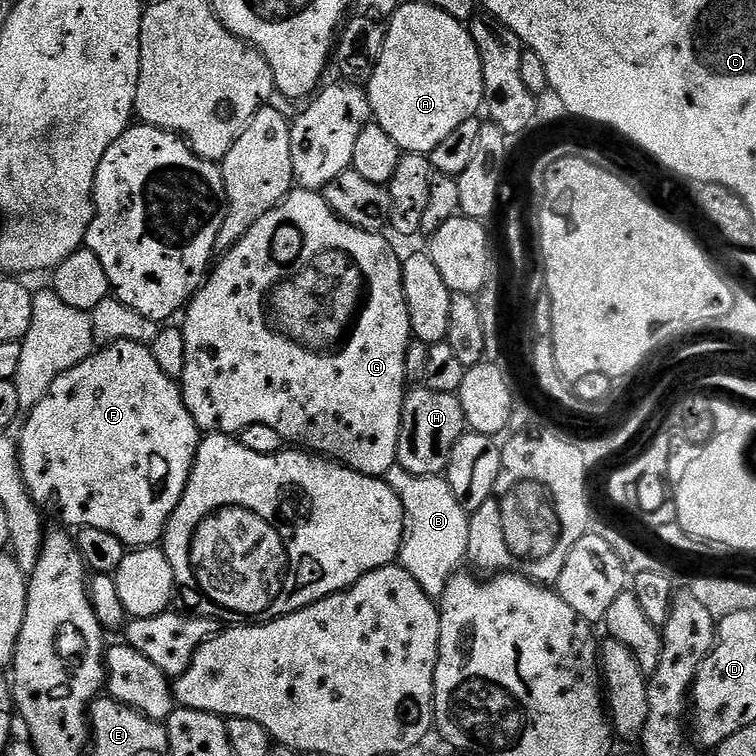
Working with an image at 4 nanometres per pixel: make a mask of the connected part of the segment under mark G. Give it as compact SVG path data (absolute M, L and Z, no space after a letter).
M297 187L288 193L278 206L274 206L233 248L215 261L196 295L188 301L183 313L182 331L186 344L186 370L182 377L184 401L204 434L239 434L246 426L261 424L278 430L289 445L300 450L319 454L329 461L352 468L363 476L387 477L391 468L397 467L398 434L402 422L402 406L406 395L406 350L413 339L406 298L402 290L401 257L392 253L390 245L379 232L367 232L345 222L332 211L320 192Z

